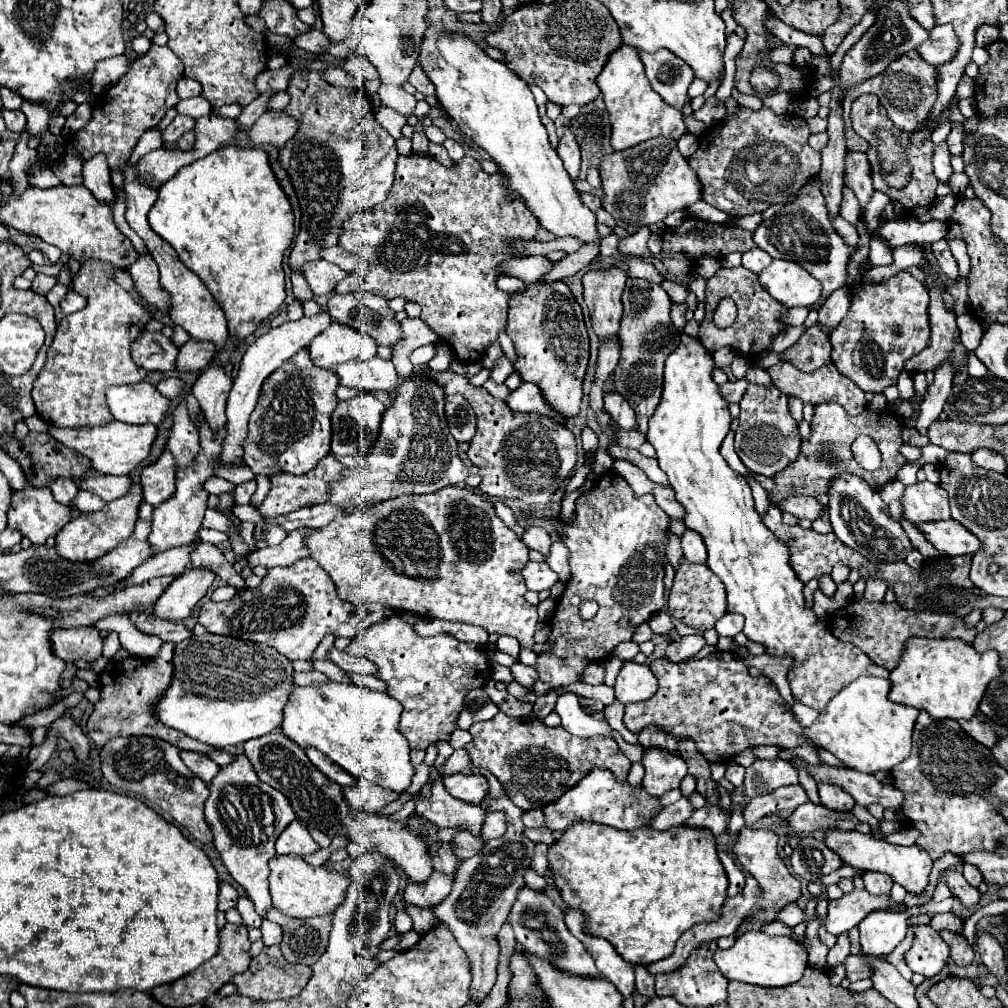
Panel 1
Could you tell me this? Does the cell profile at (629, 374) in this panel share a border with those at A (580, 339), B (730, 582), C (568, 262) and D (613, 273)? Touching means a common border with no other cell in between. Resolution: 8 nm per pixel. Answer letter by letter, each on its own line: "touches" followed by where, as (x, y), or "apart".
A: apart
B: touches (662, 382)
C: apart
D: touches (622, 307)

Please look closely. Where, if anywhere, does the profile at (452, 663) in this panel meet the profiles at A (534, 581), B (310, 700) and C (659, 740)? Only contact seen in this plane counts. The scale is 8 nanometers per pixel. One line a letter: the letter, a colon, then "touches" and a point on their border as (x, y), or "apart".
A: apart
B: touches (400, 719)
C: apart

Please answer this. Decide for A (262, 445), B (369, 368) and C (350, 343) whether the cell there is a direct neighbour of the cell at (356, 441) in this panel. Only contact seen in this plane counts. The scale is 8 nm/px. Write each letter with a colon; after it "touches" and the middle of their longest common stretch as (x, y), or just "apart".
A: touches (331, 426)
B: touches (368, 391)
C: apart

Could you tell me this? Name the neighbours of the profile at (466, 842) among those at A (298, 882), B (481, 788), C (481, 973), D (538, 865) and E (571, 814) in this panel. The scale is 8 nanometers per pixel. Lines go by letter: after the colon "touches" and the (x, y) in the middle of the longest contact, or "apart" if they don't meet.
A: apart
B: apart
C: touches (475, 853)
D: apart
E: apart

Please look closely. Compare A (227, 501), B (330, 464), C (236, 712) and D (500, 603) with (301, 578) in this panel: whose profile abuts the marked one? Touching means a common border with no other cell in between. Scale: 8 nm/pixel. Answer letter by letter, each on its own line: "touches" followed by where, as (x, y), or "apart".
A: apart
B: apart
C: touches (253, 641)
D: touches (337, 591)

